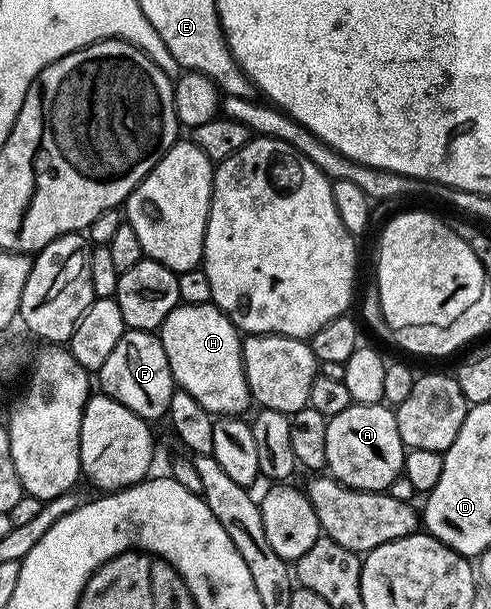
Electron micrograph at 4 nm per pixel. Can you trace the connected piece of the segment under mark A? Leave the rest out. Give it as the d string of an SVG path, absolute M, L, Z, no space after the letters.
M351 404L340 412L340 416L328 419L328 441L324 444L326 453L326 470L329 477L342 482L349 490L381 490L389 491L392 480L396 480L402 472L407 446L400 440L400 428L396 424L396 413L386 404Z

